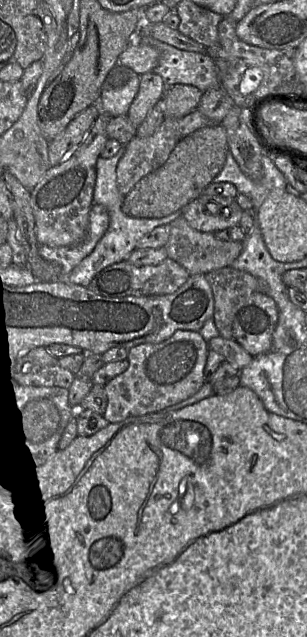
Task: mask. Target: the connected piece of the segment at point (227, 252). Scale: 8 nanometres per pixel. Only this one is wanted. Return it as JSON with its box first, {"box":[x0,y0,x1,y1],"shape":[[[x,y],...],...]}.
{"box":[164,217,243,276],"shape":[[[179,217],[169,225],[169,238],[164,247],[168,258],[181,265],[192,276],[207,275],[223,267],[232,266],[243,249],[243,242],[217,239],[214,233],[197,231],[183,217]]]}

